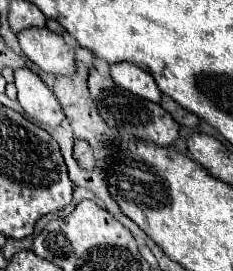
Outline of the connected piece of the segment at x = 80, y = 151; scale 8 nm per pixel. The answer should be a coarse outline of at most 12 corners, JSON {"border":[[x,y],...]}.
{"border":[[75,140],[73,156],[81,168],[93,170],[91,146]]}

